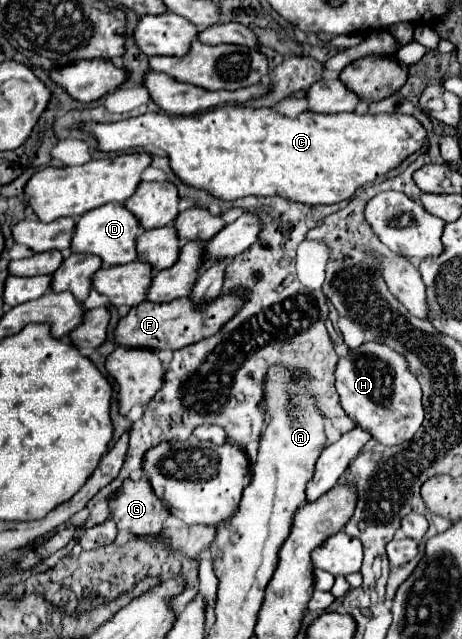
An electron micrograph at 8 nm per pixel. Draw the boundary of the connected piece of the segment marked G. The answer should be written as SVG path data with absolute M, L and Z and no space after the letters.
M126 479L120 493L110 499L110 519L118 531L130 531L136 537L160 533L168 515L168 509L156 499L148 481Z

